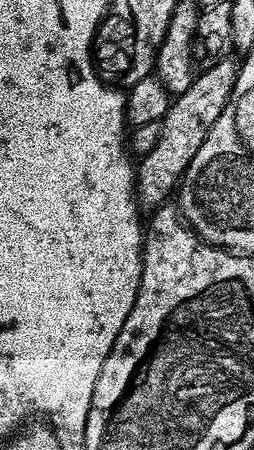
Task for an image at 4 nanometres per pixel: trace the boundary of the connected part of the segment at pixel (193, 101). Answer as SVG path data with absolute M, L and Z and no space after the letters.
M232 58L217 59L214 67L198 74L182 95L169 104L169 110L159 123L157 140L148 153L140 156L135 167L135 198L142 208L156 209L166 202L169 190L176 188L189 163L199 153L199 145L207 137L209 127L219 121L219 113L227 105L237 80L238 64Z

